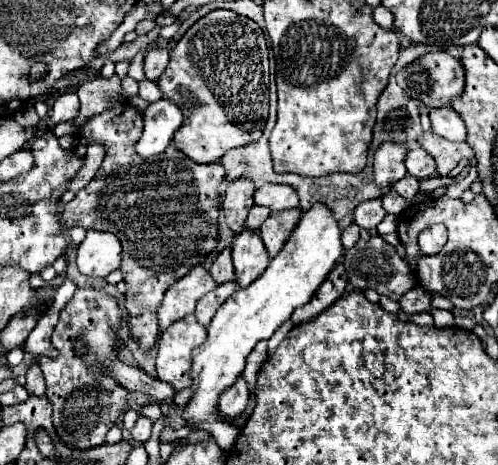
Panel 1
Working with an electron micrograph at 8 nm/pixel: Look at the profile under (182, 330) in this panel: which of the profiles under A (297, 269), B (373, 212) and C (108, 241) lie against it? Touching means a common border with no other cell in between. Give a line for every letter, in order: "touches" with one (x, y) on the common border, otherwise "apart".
A: touches (191, 356)
B: apart
C: apart

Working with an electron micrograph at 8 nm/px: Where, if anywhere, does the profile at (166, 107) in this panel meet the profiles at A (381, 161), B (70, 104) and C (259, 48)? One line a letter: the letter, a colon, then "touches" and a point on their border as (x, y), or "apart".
A: apart
B: apart
C: touches (182, 113)

